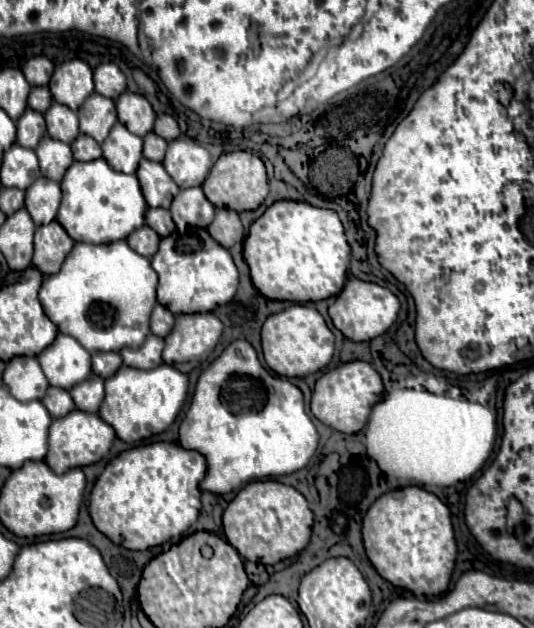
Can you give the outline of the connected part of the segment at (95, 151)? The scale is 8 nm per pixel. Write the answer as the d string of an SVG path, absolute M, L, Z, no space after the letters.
M80 134L80 136L76 138L76 142L72 142L70 146L72 146L74 160L90 162L90 160L102 158L102 148L100 148L100 144L98 144L94 138L88 138L88 136L84 136L84 134Z

